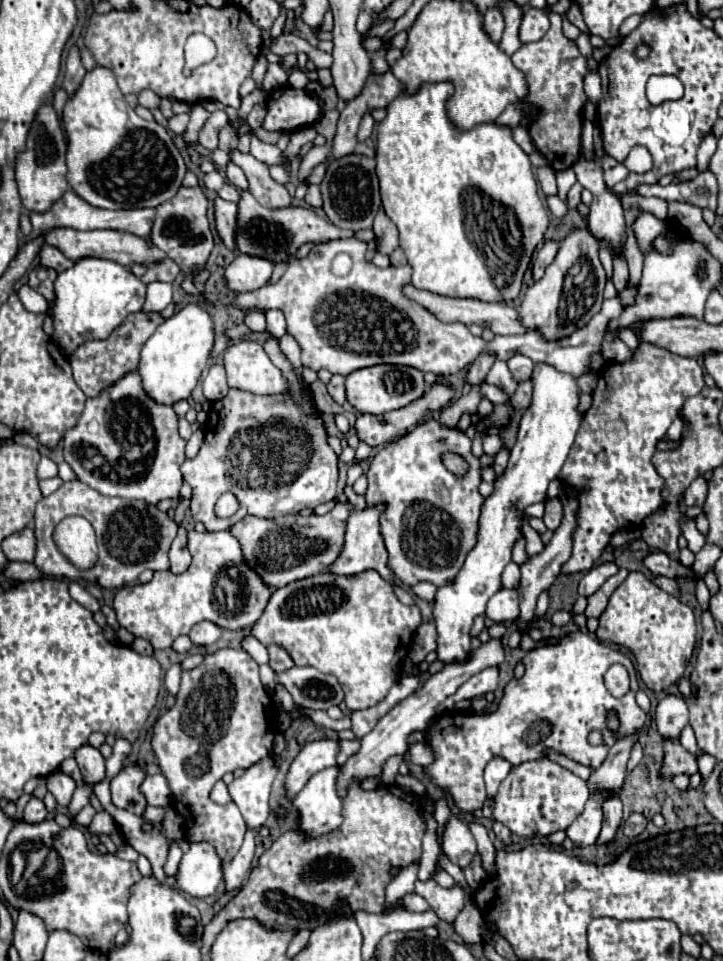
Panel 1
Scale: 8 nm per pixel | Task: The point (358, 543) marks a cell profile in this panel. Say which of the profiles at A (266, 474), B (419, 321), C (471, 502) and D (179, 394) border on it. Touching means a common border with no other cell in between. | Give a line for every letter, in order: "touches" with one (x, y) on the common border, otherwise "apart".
A: apart
B: apart
C: touches (382, 535)
D: apart

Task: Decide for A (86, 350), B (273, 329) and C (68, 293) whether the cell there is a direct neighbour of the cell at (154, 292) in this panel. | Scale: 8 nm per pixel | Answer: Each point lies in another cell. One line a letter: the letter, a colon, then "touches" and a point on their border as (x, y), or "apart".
A: touches (151, 311)
B: apart
C: touches (145, 297)

